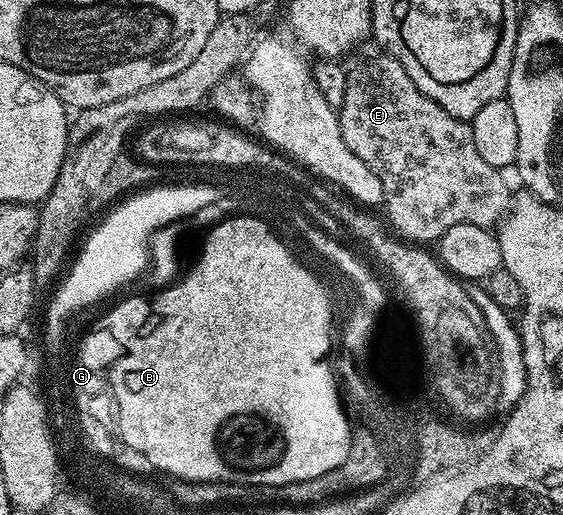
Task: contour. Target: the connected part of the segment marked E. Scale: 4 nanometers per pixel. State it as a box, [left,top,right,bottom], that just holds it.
[338,53,514,245]

